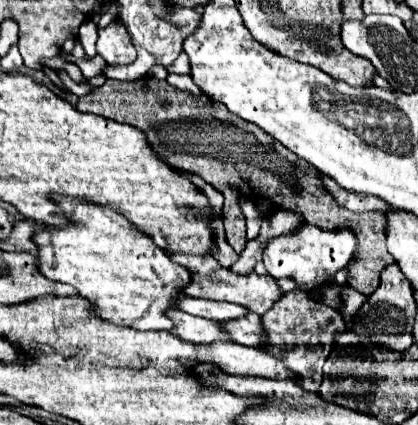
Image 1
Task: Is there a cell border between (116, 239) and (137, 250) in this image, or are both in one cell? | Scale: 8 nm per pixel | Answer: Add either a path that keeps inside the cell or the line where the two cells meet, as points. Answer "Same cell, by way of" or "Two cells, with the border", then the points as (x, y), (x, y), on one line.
Same cell, by way of (137, 249)

